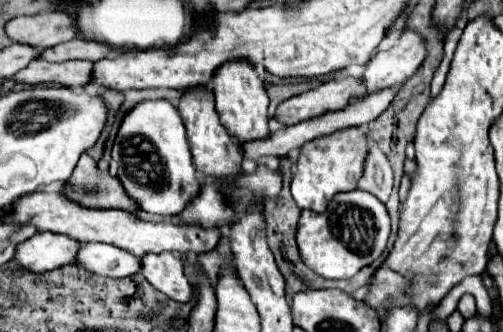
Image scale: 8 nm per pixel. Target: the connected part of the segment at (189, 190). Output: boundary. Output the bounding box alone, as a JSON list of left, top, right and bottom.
[112,99,202,217]

